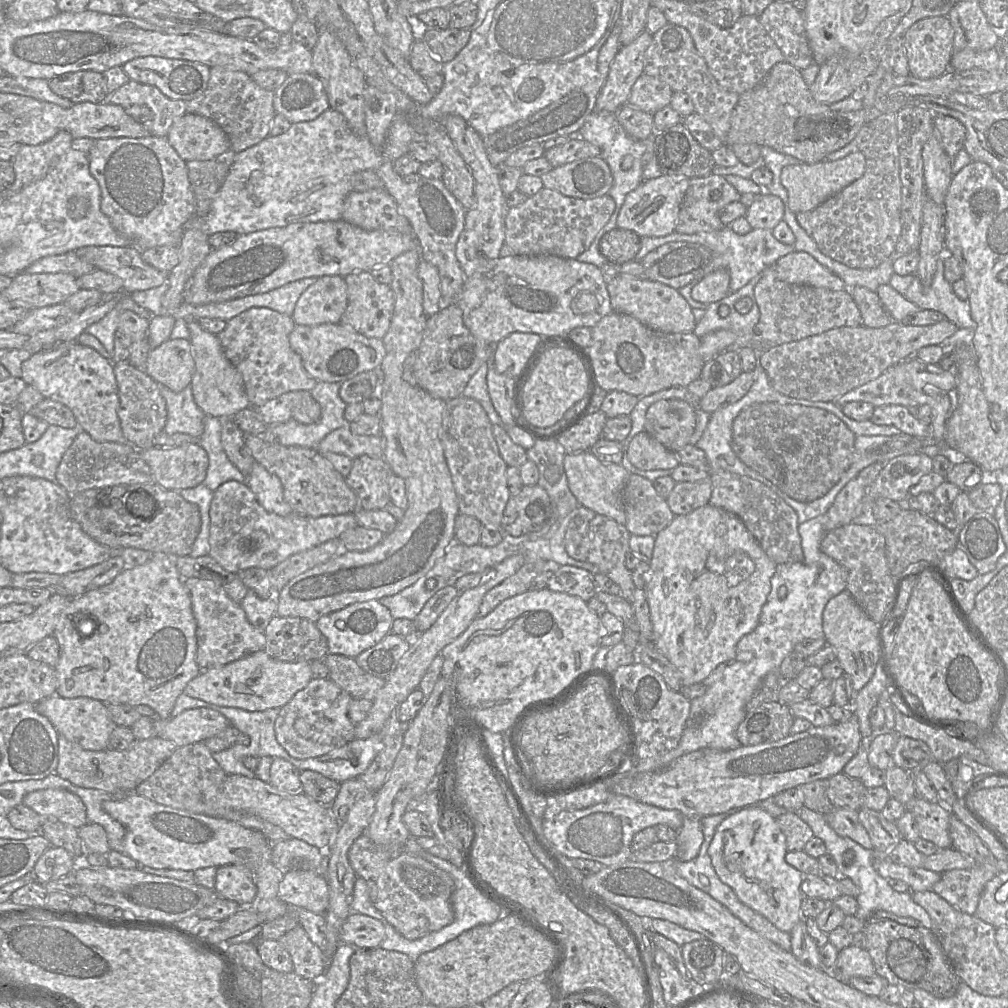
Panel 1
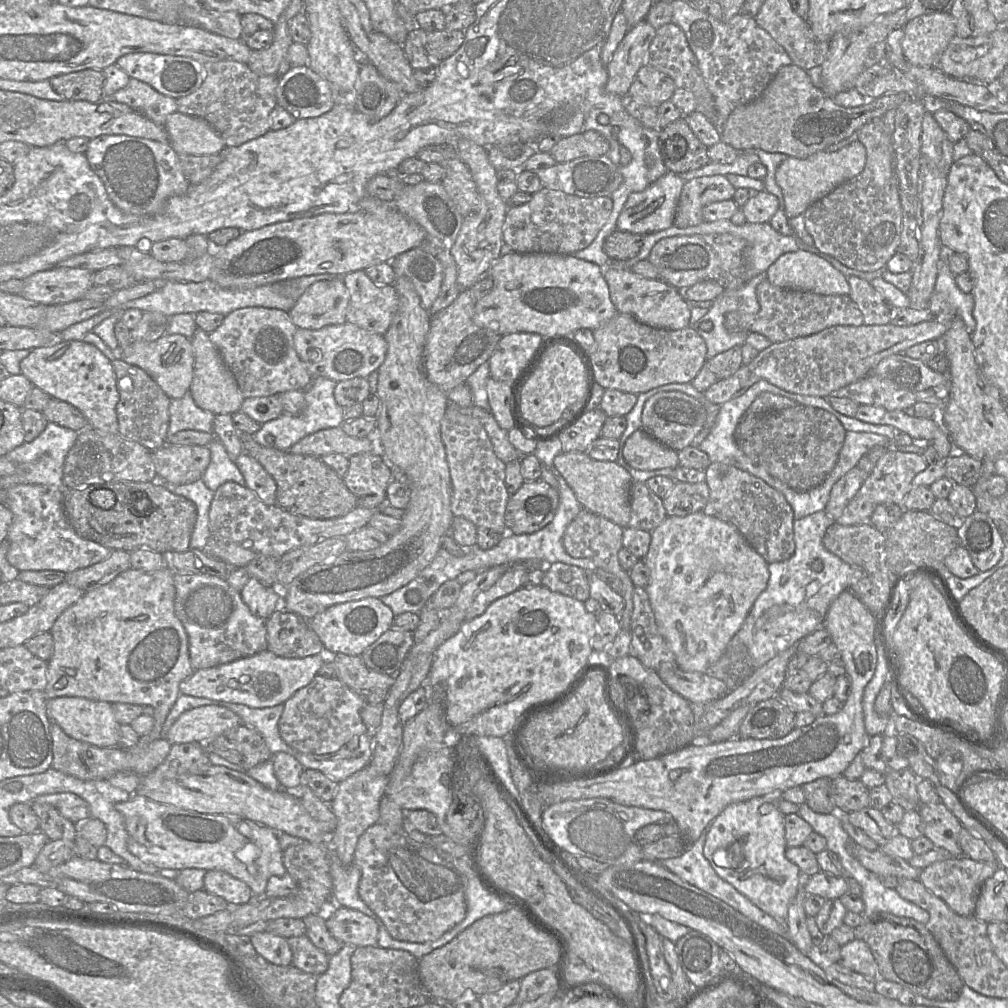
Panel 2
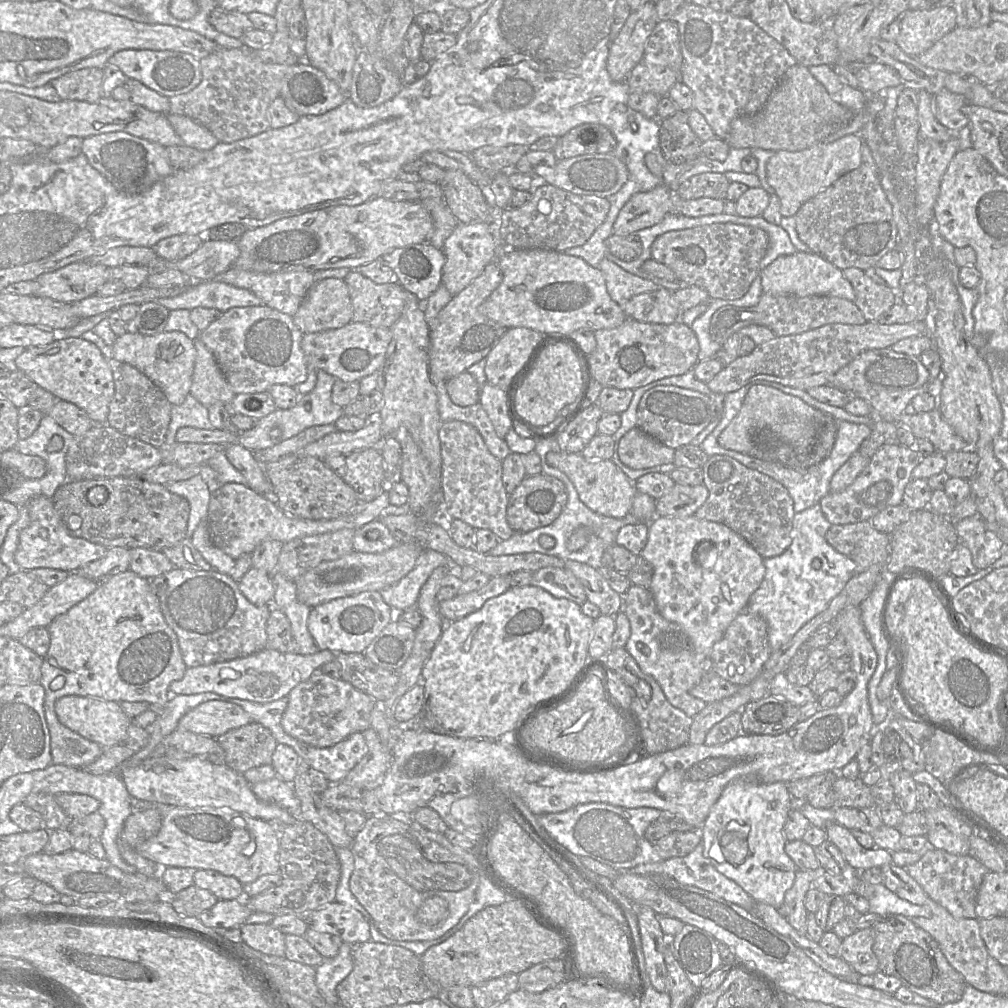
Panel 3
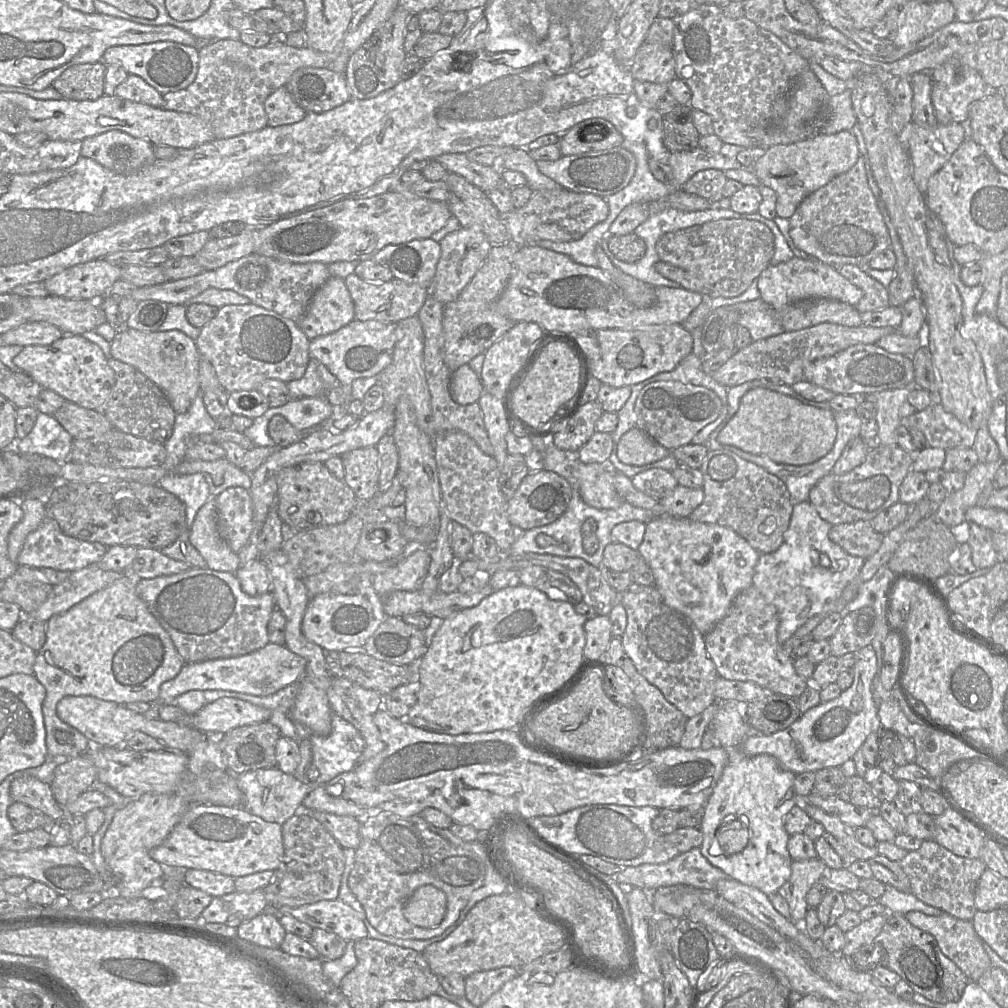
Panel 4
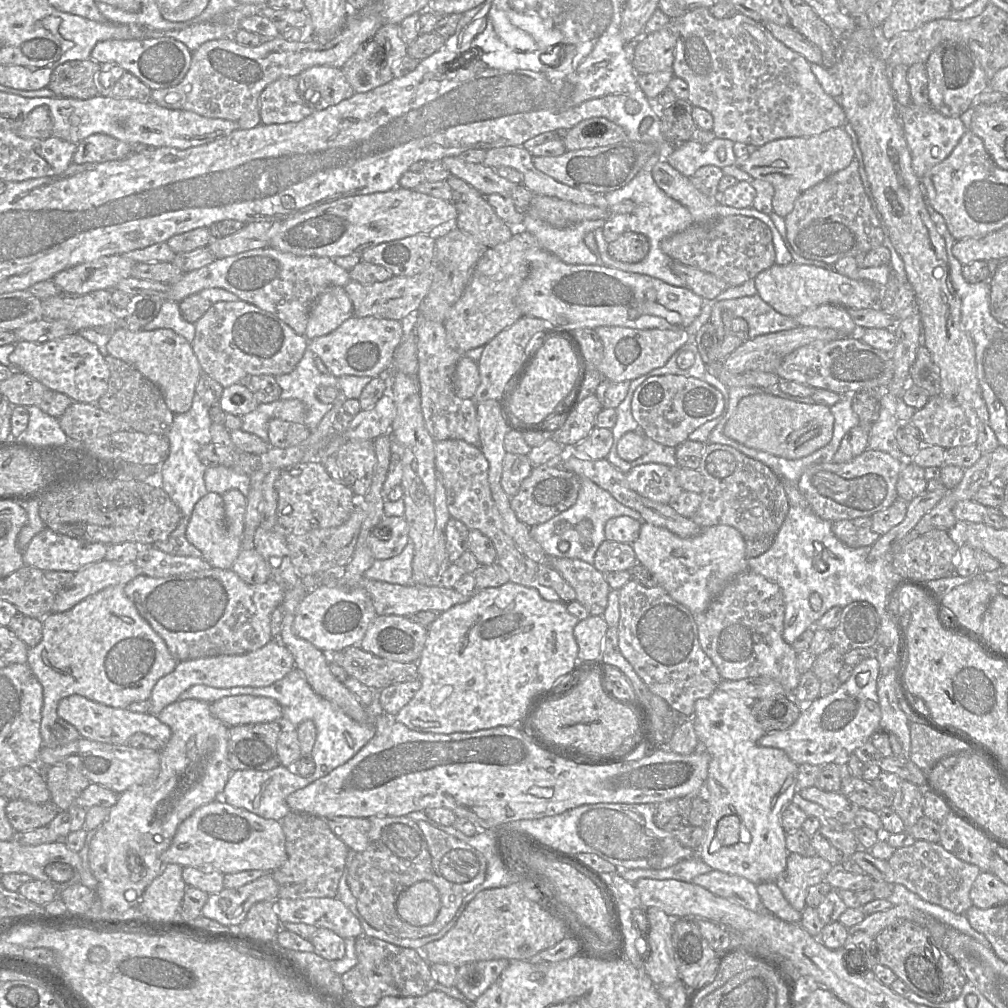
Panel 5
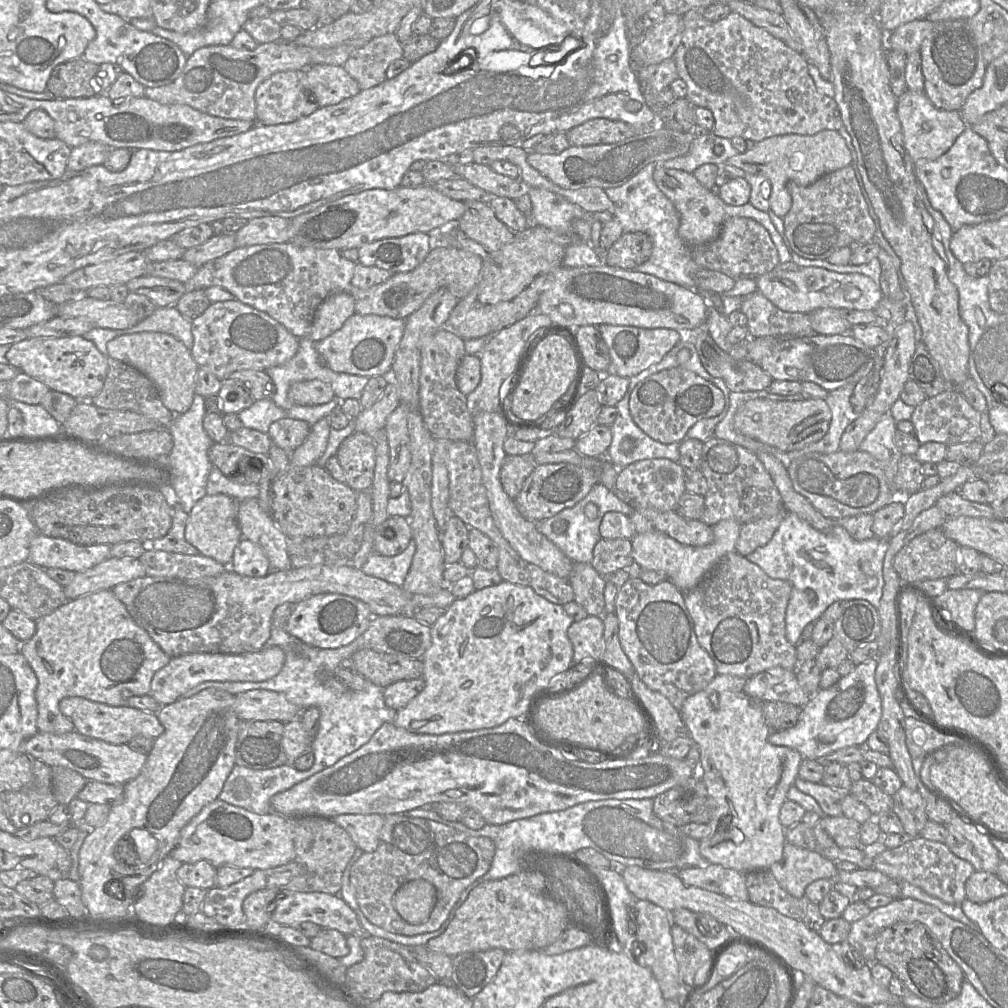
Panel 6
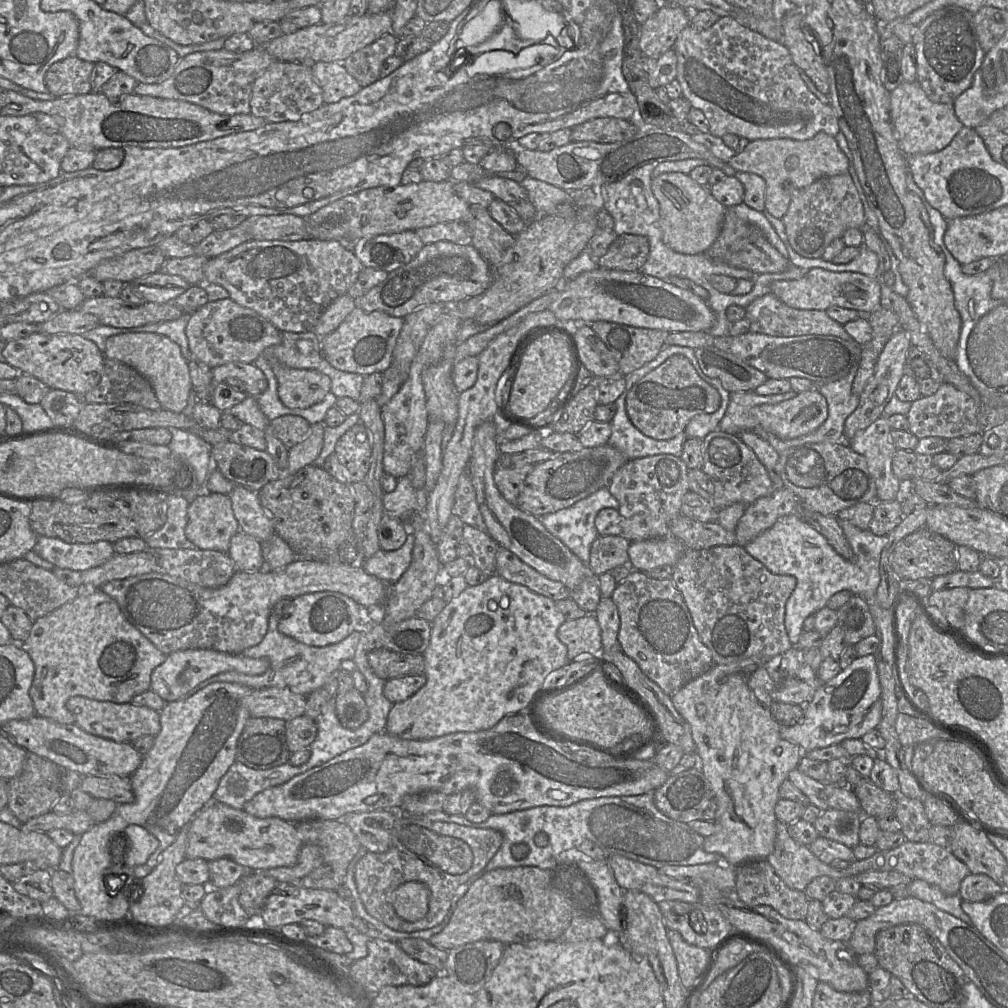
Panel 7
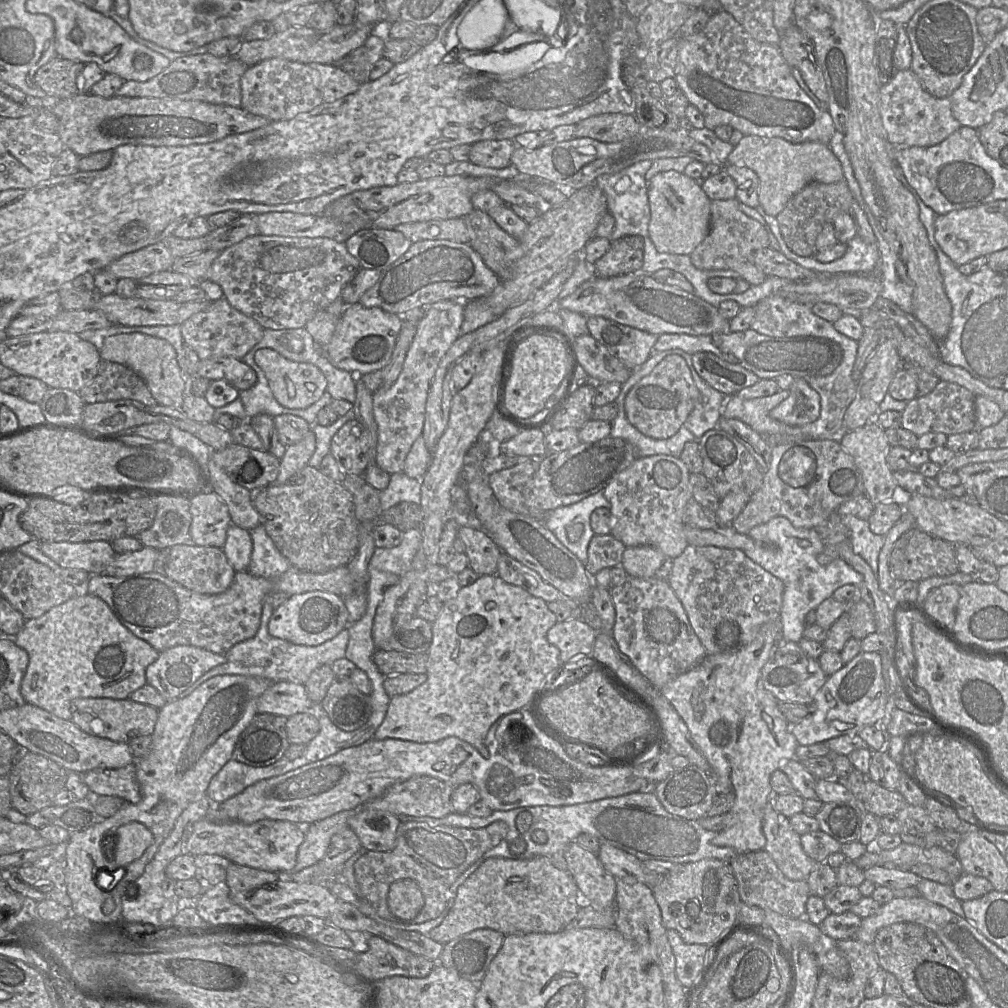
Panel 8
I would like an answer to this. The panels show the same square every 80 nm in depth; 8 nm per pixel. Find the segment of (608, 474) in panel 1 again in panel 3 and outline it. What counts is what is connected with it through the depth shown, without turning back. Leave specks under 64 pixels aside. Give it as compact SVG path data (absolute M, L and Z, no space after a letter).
M553 452L546 455L547 463L567 475L574 484L579 499L592 511L612 518L631 513L637 493L635 484L612 460L587 460L581 453Z

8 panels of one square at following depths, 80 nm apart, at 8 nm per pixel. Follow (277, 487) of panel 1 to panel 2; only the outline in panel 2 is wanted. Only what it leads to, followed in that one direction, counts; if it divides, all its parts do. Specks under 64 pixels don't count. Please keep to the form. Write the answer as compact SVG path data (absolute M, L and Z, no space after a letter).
M245 451L234 462L241 471L246 486L254 491L265 504L276 505L277 485L264 467Z

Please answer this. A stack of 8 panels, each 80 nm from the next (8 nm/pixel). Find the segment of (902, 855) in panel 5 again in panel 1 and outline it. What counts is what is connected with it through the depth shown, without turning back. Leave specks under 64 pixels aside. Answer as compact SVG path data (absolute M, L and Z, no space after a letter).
M990 864L946 871L941 873L932 891L960 911L975 915L985 885L997 874Z

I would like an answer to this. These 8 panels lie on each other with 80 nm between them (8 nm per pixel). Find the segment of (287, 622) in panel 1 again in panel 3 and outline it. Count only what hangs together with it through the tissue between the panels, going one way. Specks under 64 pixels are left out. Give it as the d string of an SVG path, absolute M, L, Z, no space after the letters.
M273 607L266 623L267 648L282 653L299 654L299 646L295 641L291 624L283 611Z

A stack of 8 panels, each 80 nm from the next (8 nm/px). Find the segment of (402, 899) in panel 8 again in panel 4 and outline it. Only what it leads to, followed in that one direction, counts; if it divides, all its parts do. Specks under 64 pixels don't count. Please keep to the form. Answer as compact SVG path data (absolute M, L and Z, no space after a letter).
M425 884L418 887L406 900L402 913L415 926L434 928L444 919L446 910L445 893L431 884Z

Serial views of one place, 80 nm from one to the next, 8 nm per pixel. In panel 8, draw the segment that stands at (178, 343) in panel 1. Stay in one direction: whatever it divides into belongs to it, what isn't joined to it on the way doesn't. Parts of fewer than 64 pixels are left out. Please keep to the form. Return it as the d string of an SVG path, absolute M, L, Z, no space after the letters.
M144 333L118 334L106 339L101 350L101 358L103 361L128 366L138 373L159 405L182 408L185 381L178 364L177 352L168 341Z

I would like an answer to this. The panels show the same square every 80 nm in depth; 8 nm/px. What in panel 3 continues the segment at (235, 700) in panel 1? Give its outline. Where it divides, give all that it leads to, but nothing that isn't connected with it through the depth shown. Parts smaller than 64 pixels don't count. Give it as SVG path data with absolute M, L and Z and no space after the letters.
M265 648L233 660L187 667L183 677L170 684L169 692L170 695L214 692L225 697L269 703L288 696L294 687L308 680L315 672L321 672L320 668L335 658L336 653L329 650L319 650L312 655L301 655Z

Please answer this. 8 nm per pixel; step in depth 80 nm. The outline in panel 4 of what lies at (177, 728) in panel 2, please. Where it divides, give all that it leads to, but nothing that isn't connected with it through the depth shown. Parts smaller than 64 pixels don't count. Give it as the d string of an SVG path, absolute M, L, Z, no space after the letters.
M221 697L203 706L188 723L208 736L220 736L240 726L268 721L270 716L269 709L246 700Z

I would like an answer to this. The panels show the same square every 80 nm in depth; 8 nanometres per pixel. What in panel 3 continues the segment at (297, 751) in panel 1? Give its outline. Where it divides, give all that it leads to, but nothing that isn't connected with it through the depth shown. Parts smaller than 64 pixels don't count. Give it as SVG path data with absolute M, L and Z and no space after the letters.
M315 672L289 693L281 725L285 733L302 743L327 748L353 733L362 733L370 728L371 712L376 705L380 704L350 683L342 679L333 679L322 672Z

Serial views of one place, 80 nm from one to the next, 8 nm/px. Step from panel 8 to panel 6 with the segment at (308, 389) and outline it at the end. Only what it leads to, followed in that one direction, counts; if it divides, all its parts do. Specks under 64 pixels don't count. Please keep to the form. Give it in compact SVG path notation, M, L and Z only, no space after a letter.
M318 379L294 382L288 390L288 399L295 405L325 404L333 398L335 394L331 385Z

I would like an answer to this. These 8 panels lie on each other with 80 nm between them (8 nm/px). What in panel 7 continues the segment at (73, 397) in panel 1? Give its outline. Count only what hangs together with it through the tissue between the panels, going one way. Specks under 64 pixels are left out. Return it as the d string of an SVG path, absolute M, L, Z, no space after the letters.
M37 332L25 338L10 340L3 349L6 362L29 374L51 389L75 393L83 397L100 382L106 357L99 347L81 334L45 334Z

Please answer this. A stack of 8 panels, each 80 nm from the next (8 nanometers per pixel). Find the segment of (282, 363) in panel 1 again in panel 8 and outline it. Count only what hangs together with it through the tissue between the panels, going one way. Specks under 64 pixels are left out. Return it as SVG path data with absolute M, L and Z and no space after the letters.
M226 298L212 301L206 310L194 314L181 326L184 341L198 353L201 360L221 356L243 358L263 339L266 330L257 320L234 308Z

